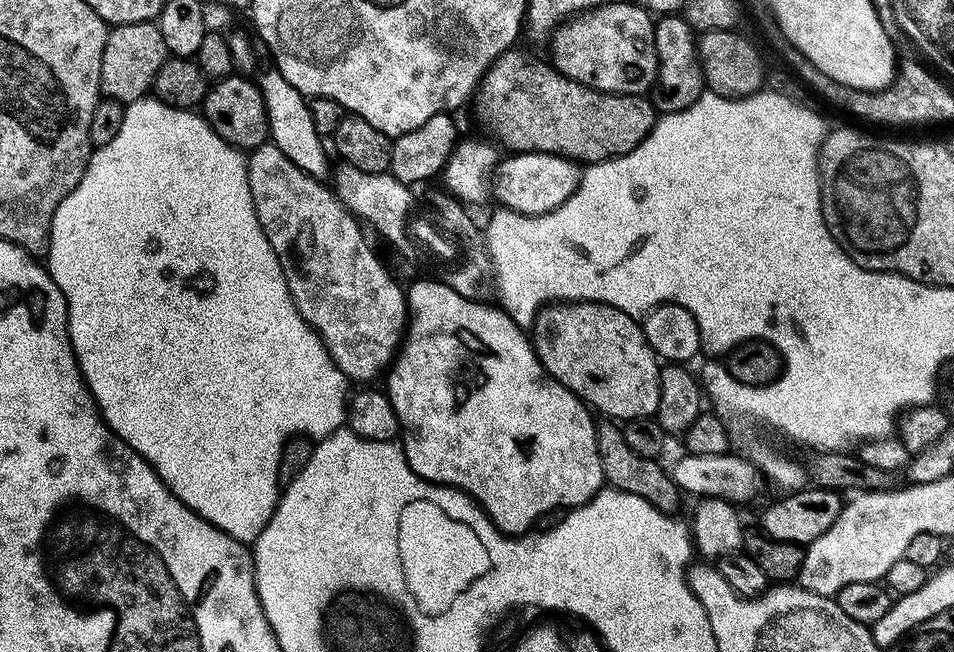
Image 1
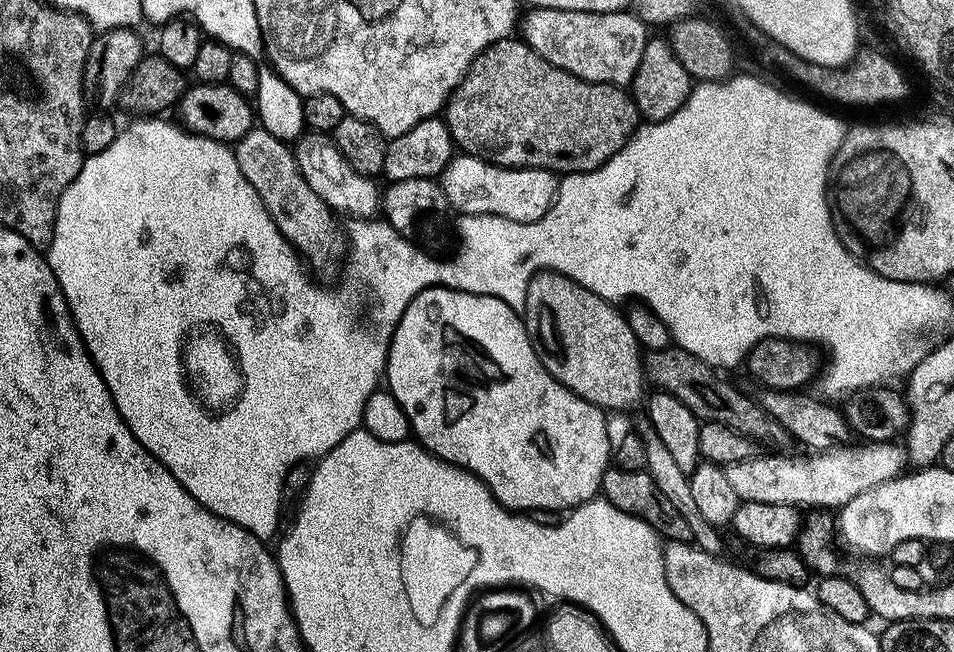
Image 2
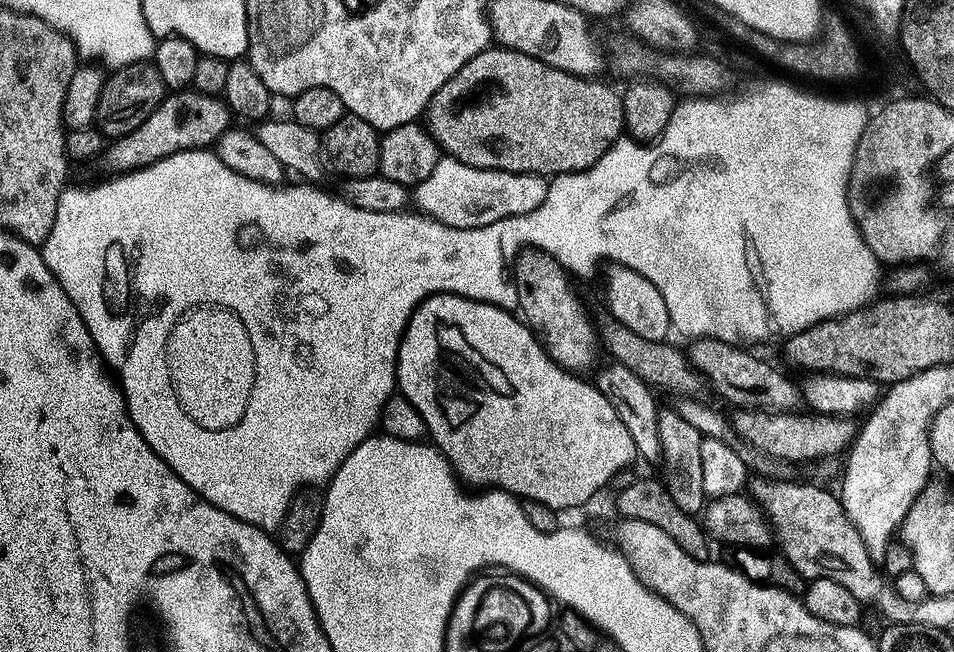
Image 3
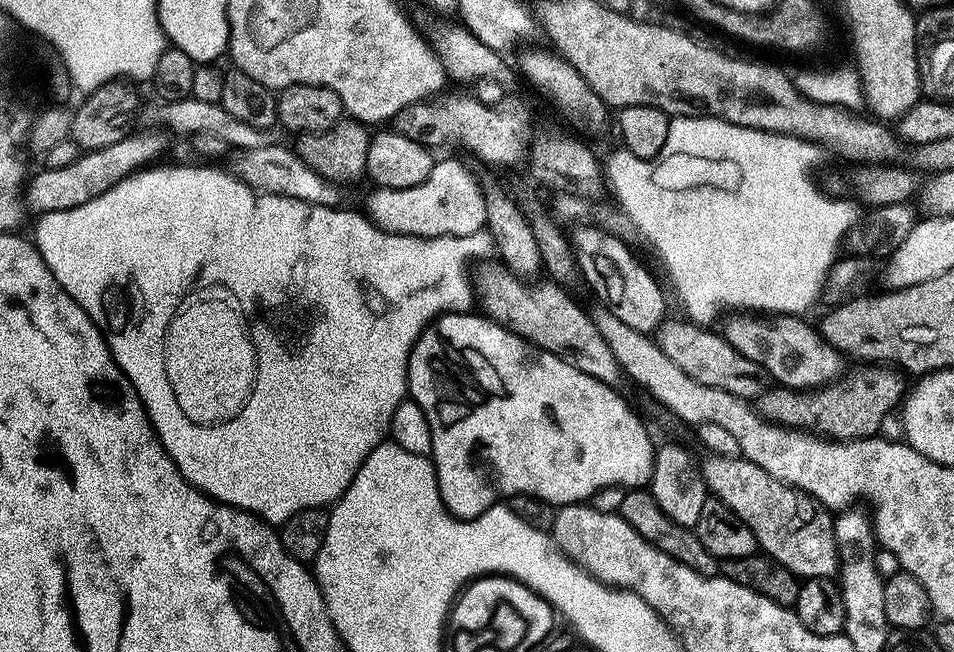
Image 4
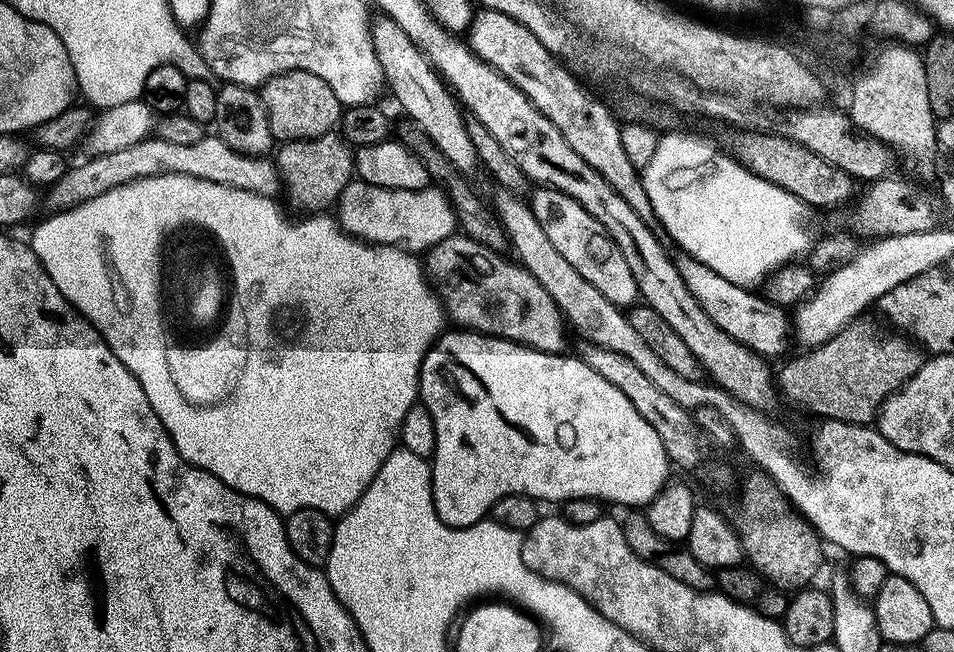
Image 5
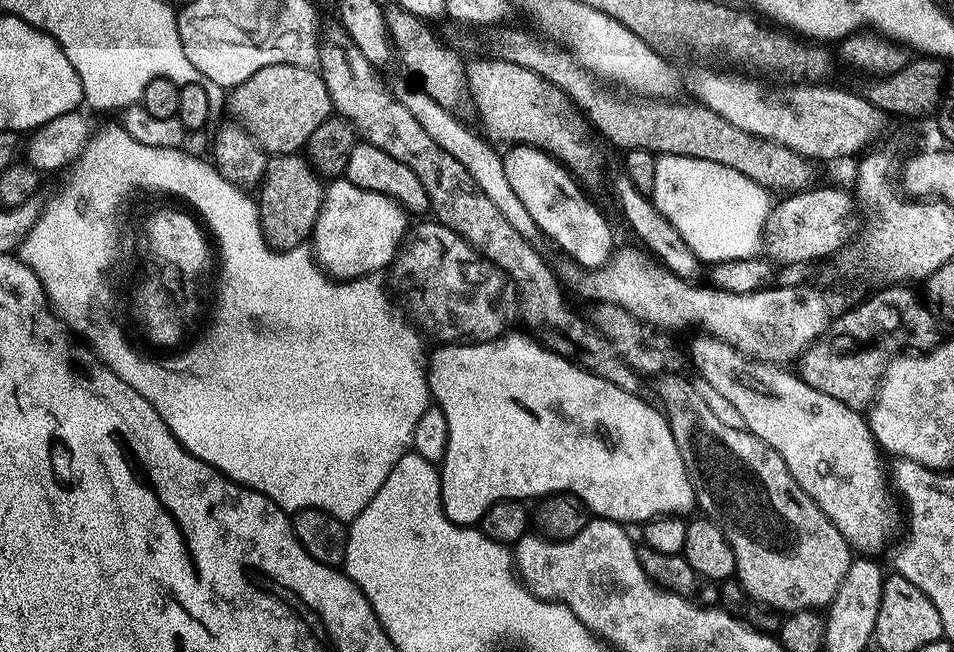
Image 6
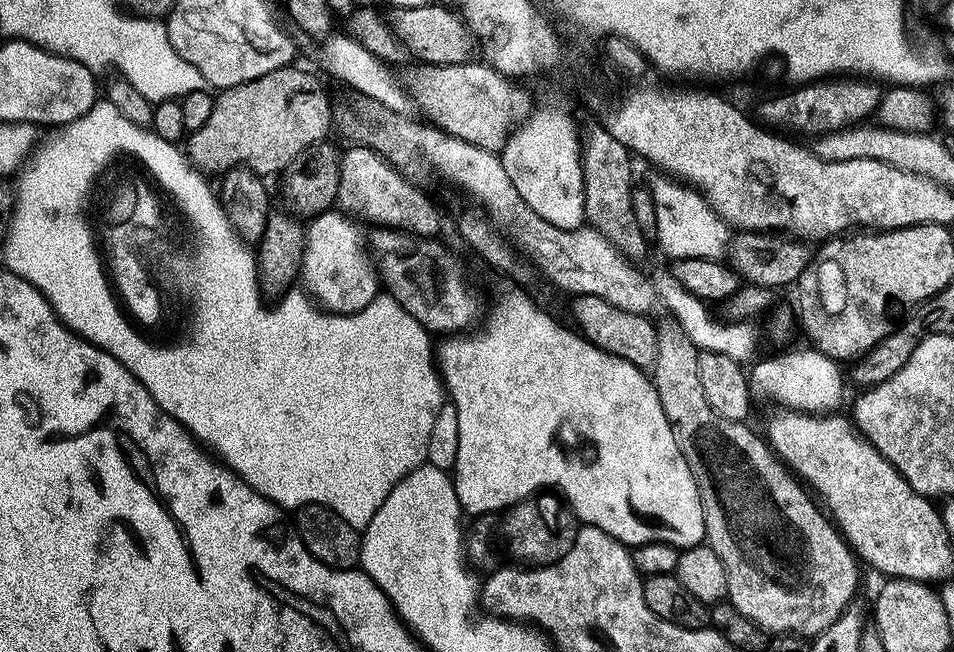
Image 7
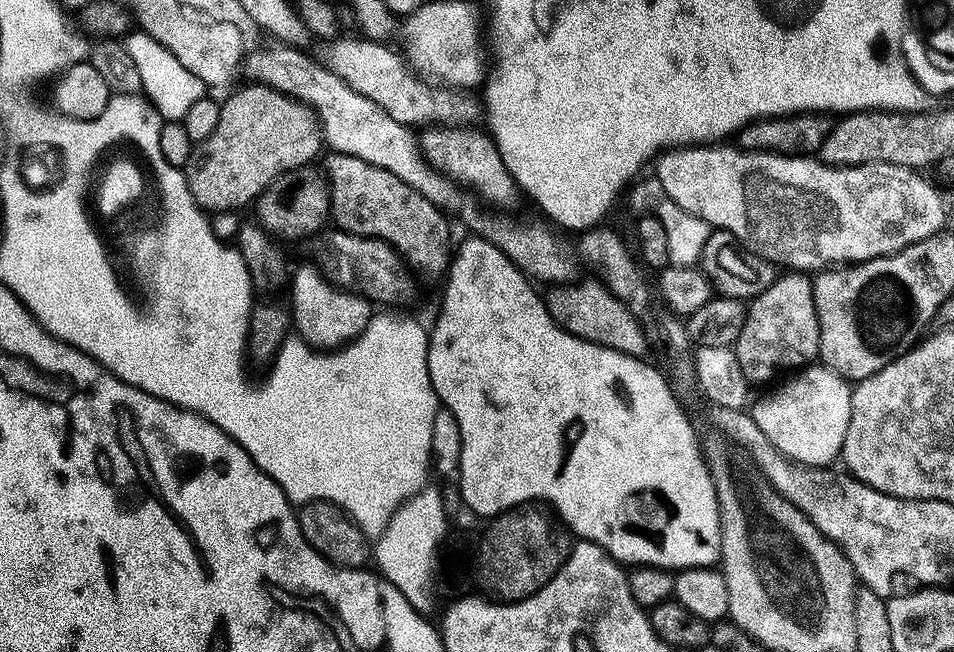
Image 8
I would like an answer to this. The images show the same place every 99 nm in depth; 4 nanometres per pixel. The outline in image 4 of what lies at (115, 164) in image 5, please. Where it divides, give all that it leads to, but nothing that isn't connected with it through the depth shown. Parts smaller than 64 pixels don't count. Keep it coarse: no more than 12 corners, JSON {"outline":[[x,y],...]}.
{"outline":[[273,142],[235,153],[258,192],[337,207],[343,189]]}

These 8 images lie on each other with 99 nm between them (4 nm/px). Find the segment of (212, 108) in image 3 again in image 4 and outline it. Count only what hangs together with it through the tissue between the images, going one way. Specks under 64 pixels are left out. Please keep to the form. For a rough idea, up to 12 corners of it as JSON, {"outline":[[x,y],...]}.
{"outline":[[163,131],[121,135],[27,181],[29,213],[82,206],[168,148]]}

